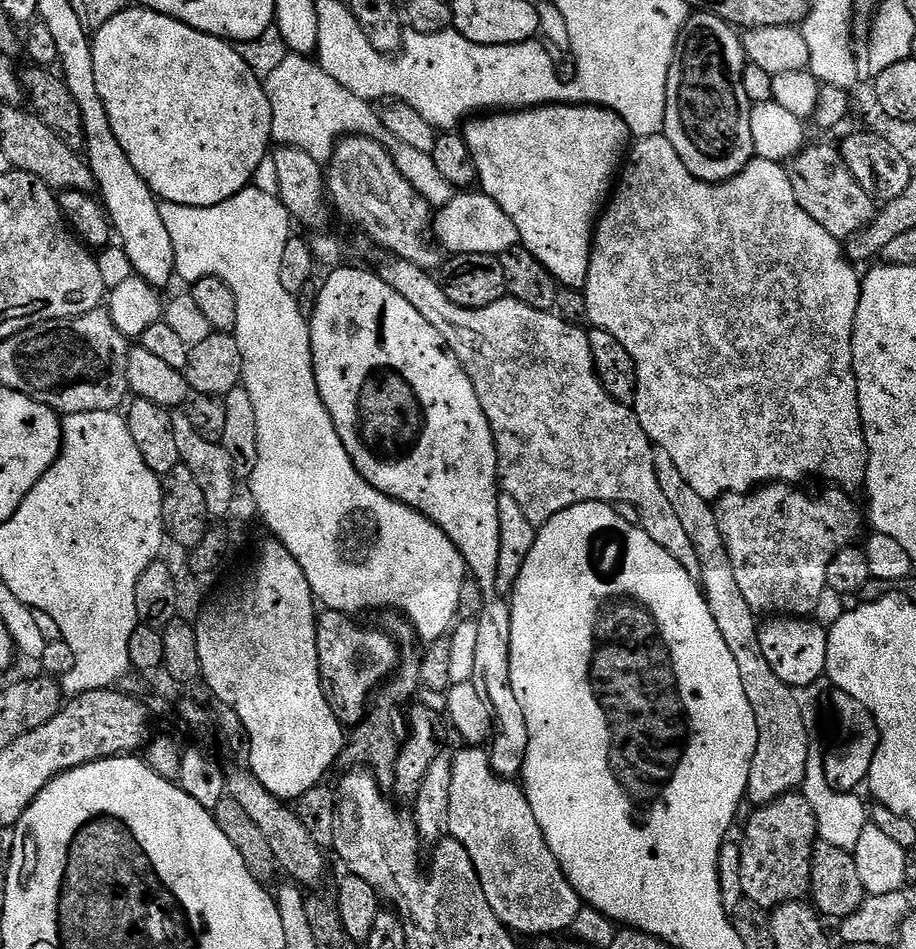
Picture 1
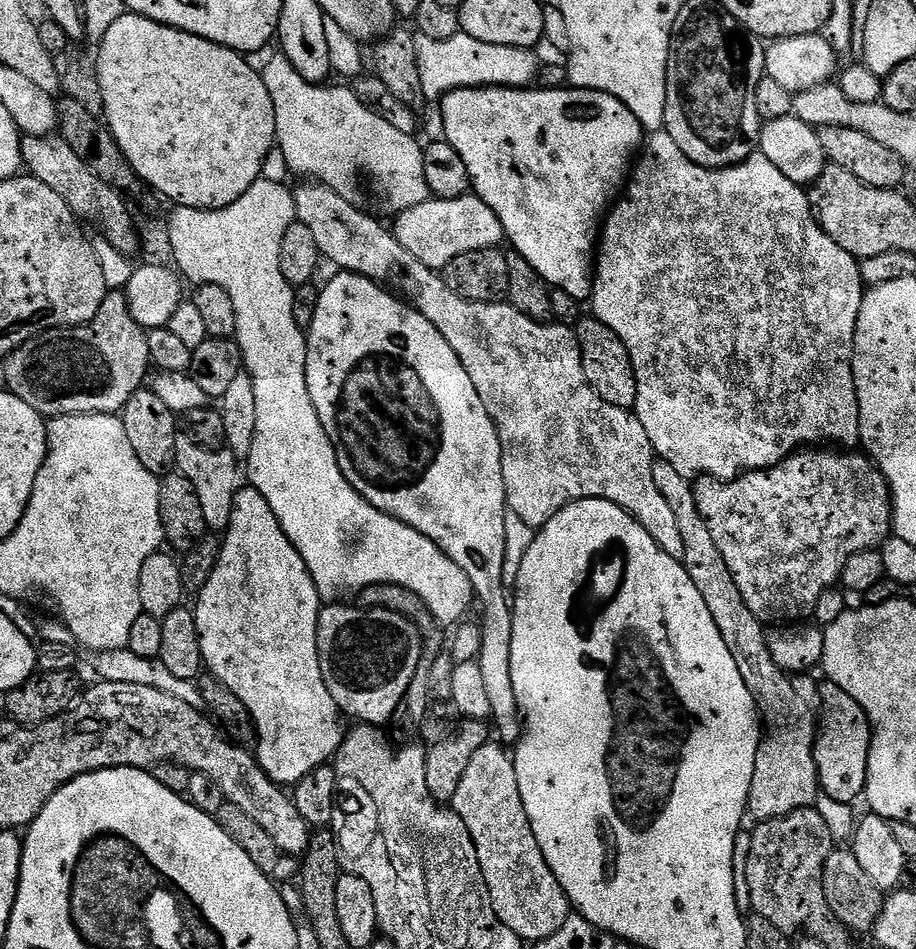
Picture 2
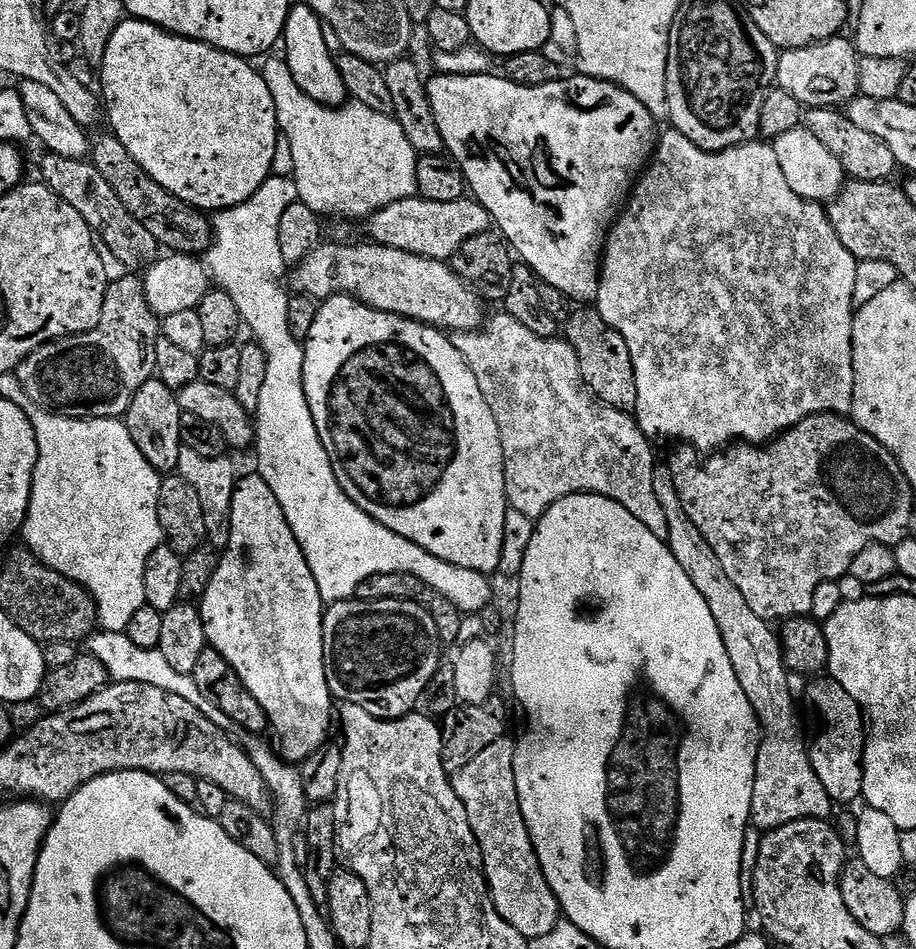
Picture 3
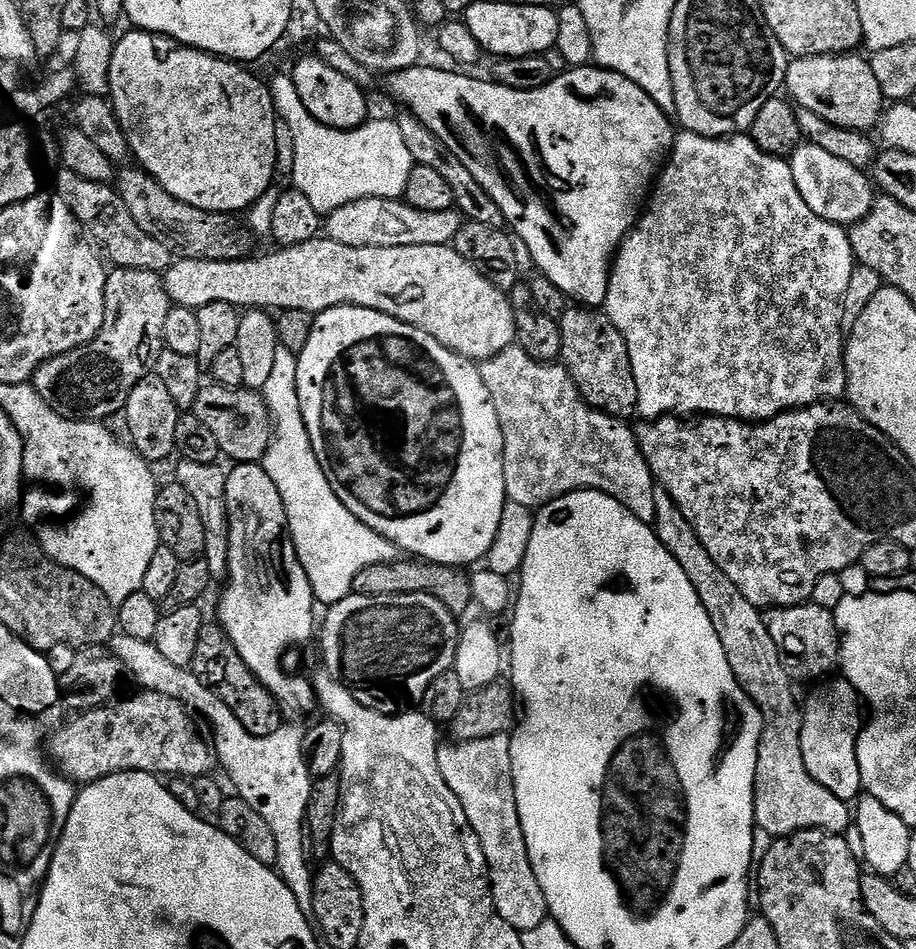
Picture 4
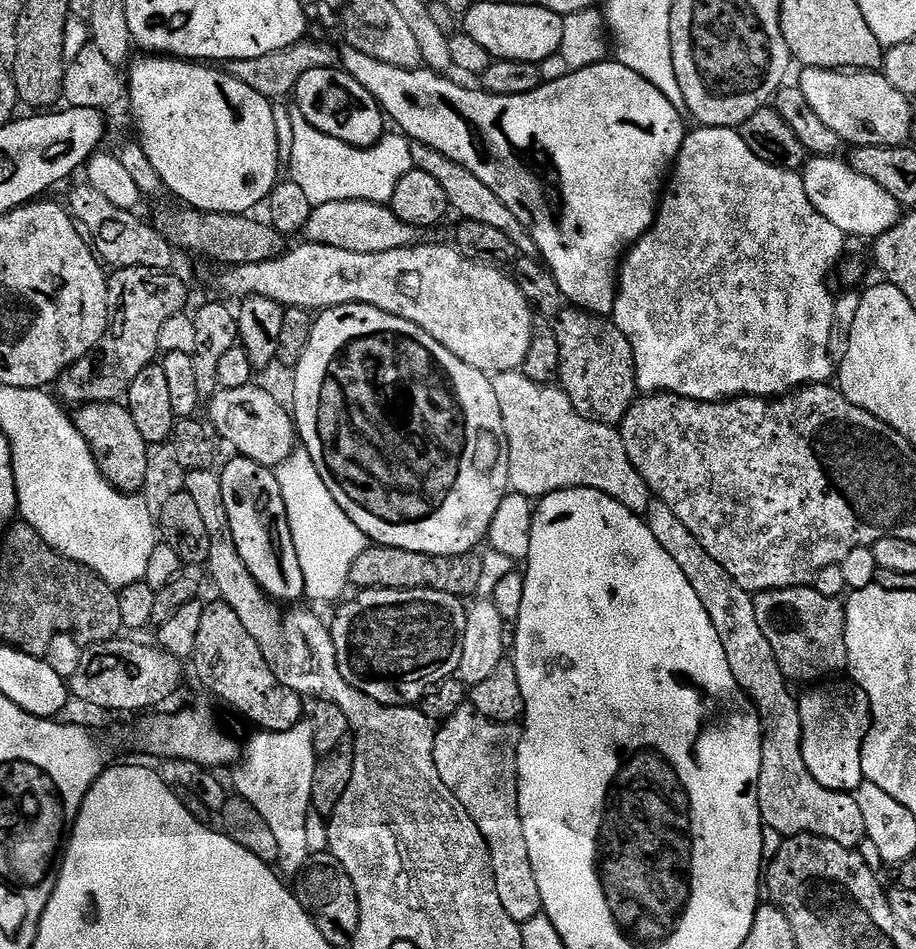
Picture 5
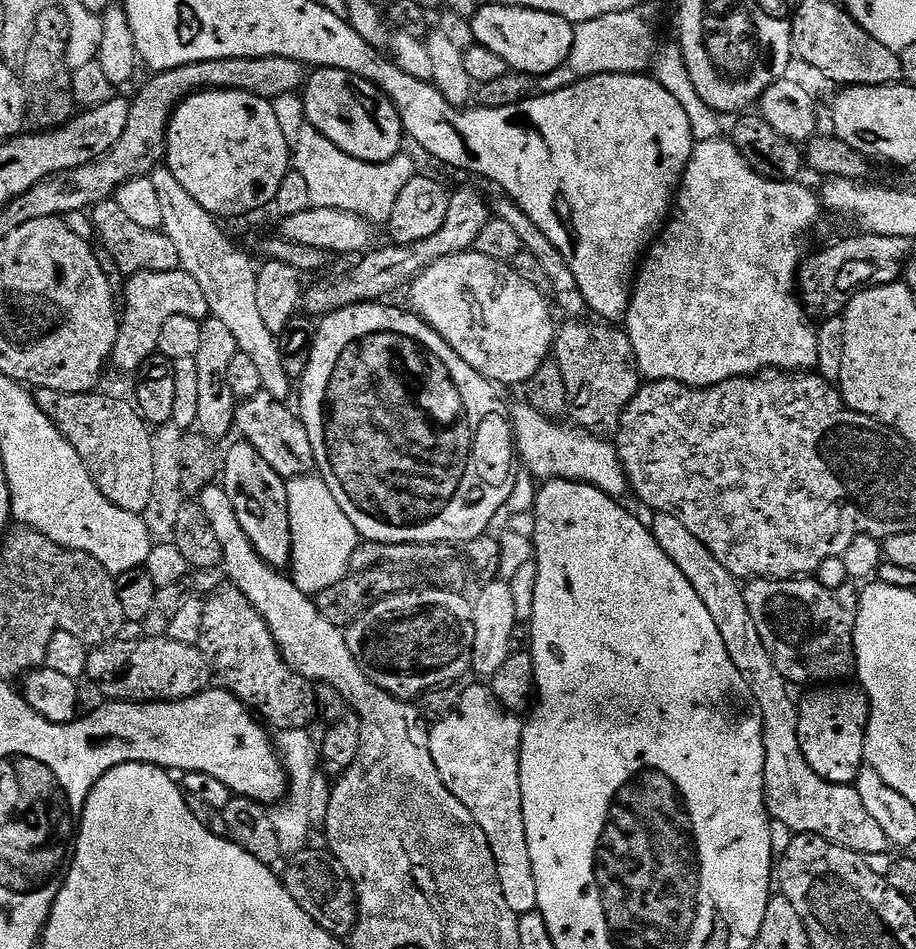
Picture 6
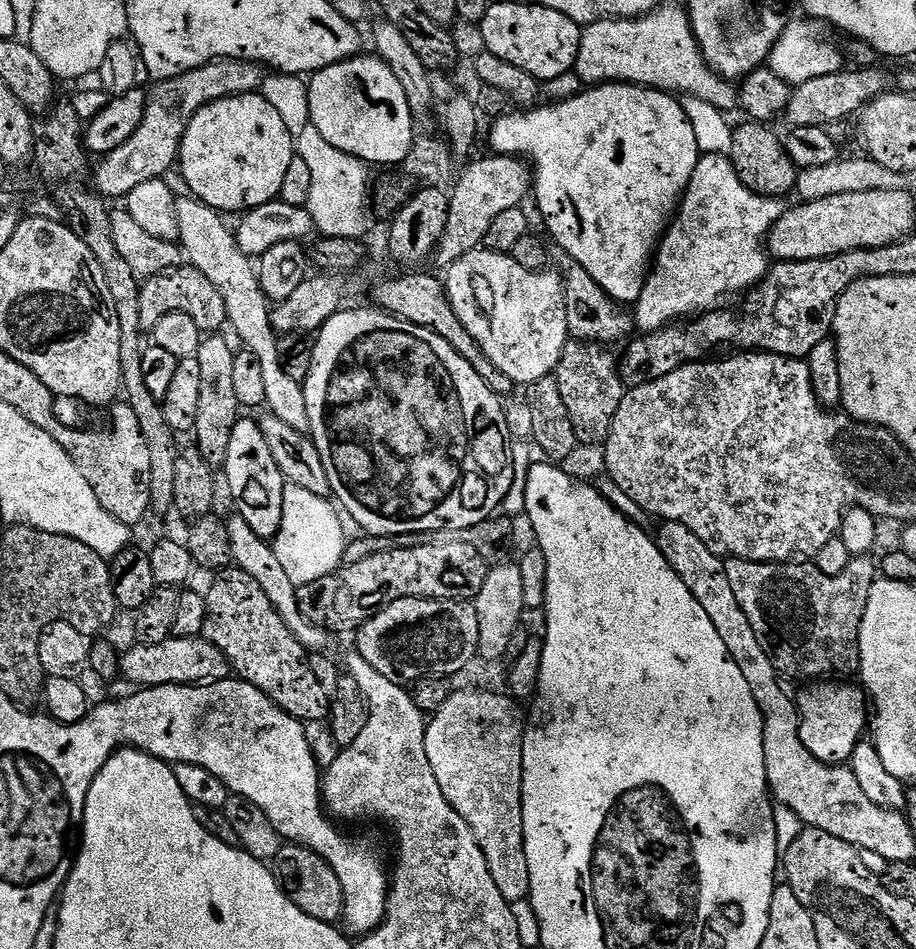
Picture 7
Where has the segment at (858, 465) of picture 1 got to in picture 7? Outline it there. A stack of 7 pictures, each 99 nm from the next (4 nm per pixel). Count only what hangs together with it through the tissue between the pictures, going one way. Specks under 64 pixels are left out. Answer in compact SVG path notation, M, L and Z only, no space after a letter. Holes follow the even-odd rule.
M701 155L698 166L694 170L694 174L688 183L688 189L685 190L684 195L678 201L675 217L672 223L668 225L668 231L664 233L654 253L654 263L651 265L646 286L642 290L638 302L634 305L635 327L644 334L657 332L660 328L667 328L677 322L684 322L689 318L695 318L705 312L719 309L723 305L720 304L723 300L728 300L731 296L736 295L739 297L741 294L747 293L749 290L755 288L768 275L770 256L766 251L766 241L769 232L771 232L773 226L778 222L778 218L782 218L782 214L786 211L786 204L784 203L785 201L783 199L775 196L759 196L750 191L738 178L738 174L734 170L734 166L729 157Z

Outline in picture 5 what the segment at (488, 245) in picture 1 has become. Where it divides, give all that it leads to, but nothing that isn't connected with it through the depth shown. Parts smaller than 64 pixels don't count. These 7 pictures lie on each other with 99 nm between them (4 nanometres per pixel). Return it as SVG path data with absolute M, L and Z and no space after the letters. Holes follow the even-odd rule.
M347 200L315 205L303 235L311 243L338 246L338 250L354 250L354 254L382 254L390 250L413 247L418 240L418 229L402 222L402 218L398 218L398 214L394 214L388 204Z

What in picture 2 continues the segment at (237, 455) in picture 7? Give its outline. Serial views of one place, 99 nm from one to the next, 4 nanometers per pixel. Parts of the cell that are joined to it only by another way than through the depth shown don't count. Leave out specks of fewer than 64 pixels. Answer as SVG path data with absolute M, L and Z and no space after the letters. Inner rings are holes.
M256 488L236 489L234 510L222 533L216 569L195 600L204 667L228 687L248 711L251 727L256 727L256 736L260 739L254 747L254 755L264 773L275 784L294 786L306 778L310 770L329 763L340 748L342 713L334 698L330 698L318 658L318 618L322 601L306 562L302 562L302 554L294 550L294 542L286 538L286 530L282 530L282 522L274 518L270 502L266 502Z

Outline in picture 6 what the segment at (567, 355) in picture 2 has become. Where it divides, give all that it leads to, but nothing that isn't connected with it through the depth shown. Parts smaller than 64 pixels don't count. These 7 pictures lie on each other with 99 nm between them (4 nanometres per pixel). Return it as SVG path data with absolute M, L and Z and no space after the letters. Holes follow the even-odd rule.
M521 402L516 409L513 407L510 419L515 455L530 475L537 476L537 481L579 480L581 484L594 486L613 498L629 495L628 479L611 439L577 428L572 422L560 424L564 422L544 416L527 402Z

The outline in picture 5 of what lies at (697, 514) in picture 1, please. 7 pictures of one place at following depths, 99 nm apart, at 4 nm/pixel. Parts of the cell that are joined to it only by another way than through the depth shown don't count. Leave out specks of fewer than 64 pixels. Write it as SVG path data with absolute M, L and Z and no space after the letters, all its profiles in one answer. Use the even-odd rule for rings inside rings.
M653 498L646 513L650 534L658 538L662 550L682 566L694 594L702 598L718 638L722 638L722 650L726 650L726 662L734 670L734 678L749 700L756 705L762 726L762 770L758 778L758 806L764 826L773 827L784 838L790 836L821 836L830 838L847 848L859 849L866 837L866 821L858 810L855 795L835 792L822 786L810 774L802 758L802 734L800 733L800 706L797 697L792 697L790 681L779 669L774 651L762 634L755 614L753 593L742 590L710 554L706 554L702 542L682 526L678 514L666 506L666 502Z

